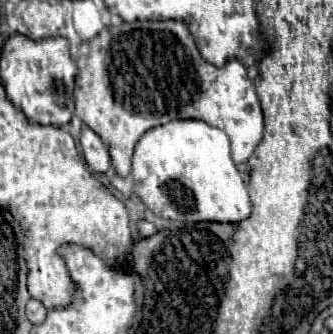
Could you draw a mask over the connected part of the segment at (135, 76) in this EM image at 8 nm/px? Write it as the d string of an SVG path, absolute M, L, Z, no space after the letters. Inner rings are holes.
M149 21L105 27L103 33L85 41L79 47L77 67L79 75L75 87L75 115L87 127L91 127L109 147L111 165L121 177L127 177L131 173L133 147L143 135L143 131L167 123L169 119L201 119L209 125L221 127L231 139L231 159L235 163L245 163L263 137L263 115L255 85L247 77L245 65L237 59L229 59L221 69L207 63L197 51L195 41L183 21L153 21L153 51L149 51ZM137 51L147 51L149 59L137 61Z

